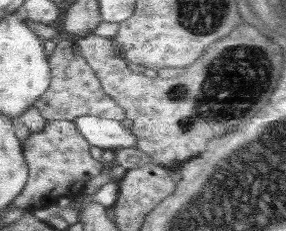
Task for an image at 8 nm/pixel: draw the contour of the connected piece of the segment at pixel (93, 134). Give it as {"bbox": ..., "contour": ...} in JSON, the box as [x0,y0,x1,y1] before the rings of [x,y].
{"bbox":[73,115,137,149],"contour":[[[85,115],[73,122],[91,146],[112,149],[134,148],[137,143],[137,136],[131,128],[125,127],[122,121]]]}

